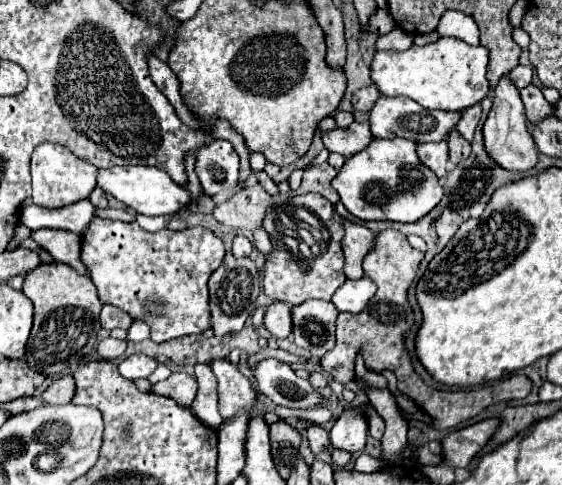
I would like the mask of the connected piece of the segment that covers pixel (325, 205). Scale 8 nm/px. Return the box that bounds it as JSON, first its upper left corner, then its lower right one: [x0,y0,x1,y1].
[263,194,345,306]

